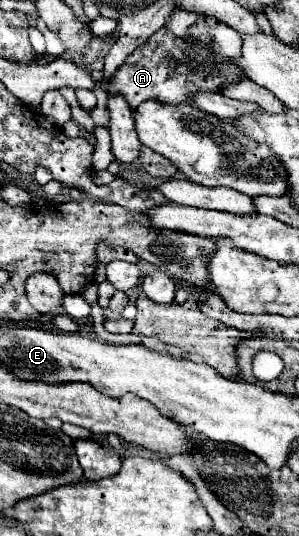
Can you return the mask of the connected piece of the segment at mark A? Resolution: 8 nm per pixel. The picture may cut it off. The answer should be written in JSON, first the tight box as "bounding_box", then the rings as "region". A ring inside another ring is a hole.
{"bounding_box":[106,17,244,109],"region":[[[210,17],[208,21],[200,21],[200,25],[192,27],[188,31],[188,37],[182,39],[174,39],[172,33],[164,33],[164,29],[160,29],[148,39],[148,45],[136,49],[126,57],[118,71],[108,79],[106,91],[116,89],[116,93],[124,93],[132,109],[136,109],[146,99],[158,99],[172,105],[188,103],[188,97],[196,91],[218,91],[222,85],[244,77],[244,73],[240,73],[240,67],[232,61],[240,55],[240,45],[242,39],[238,31]],[[164,51],[170,51],[172,61],[176,59],[176,63],[164,59]]]}

